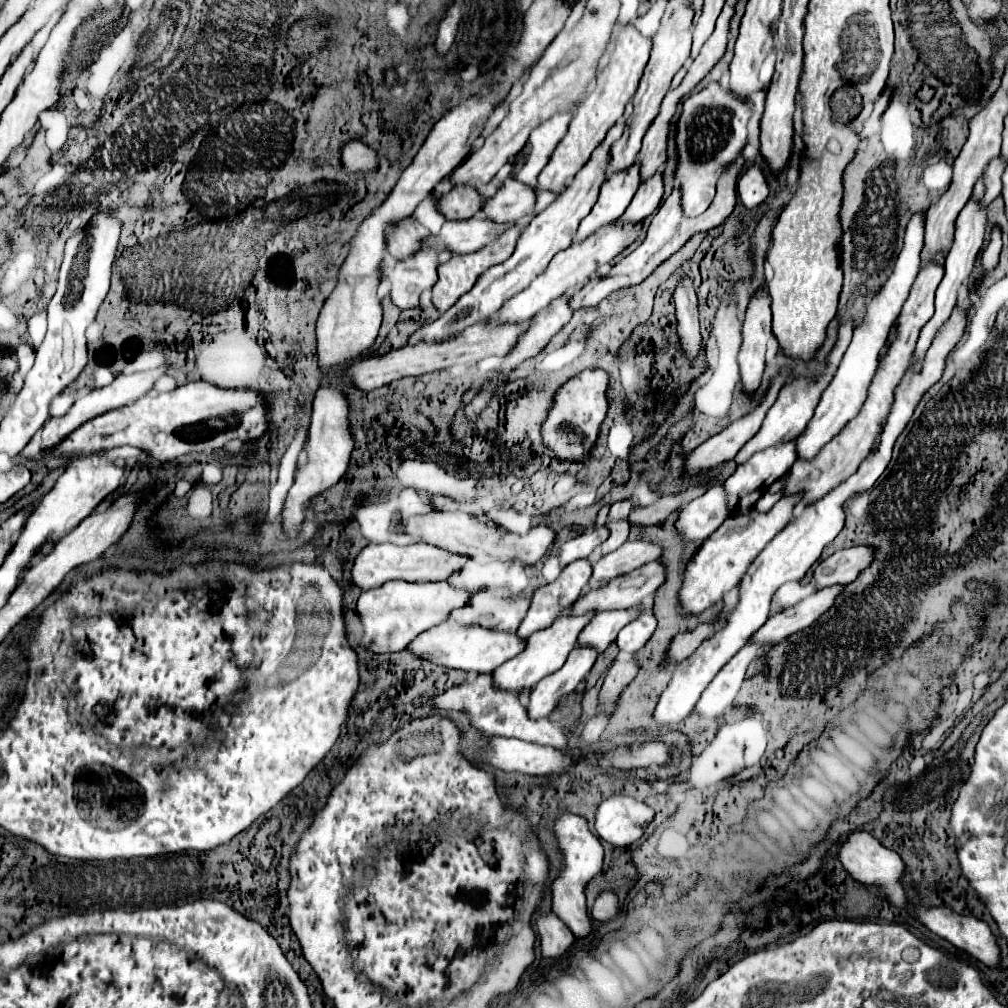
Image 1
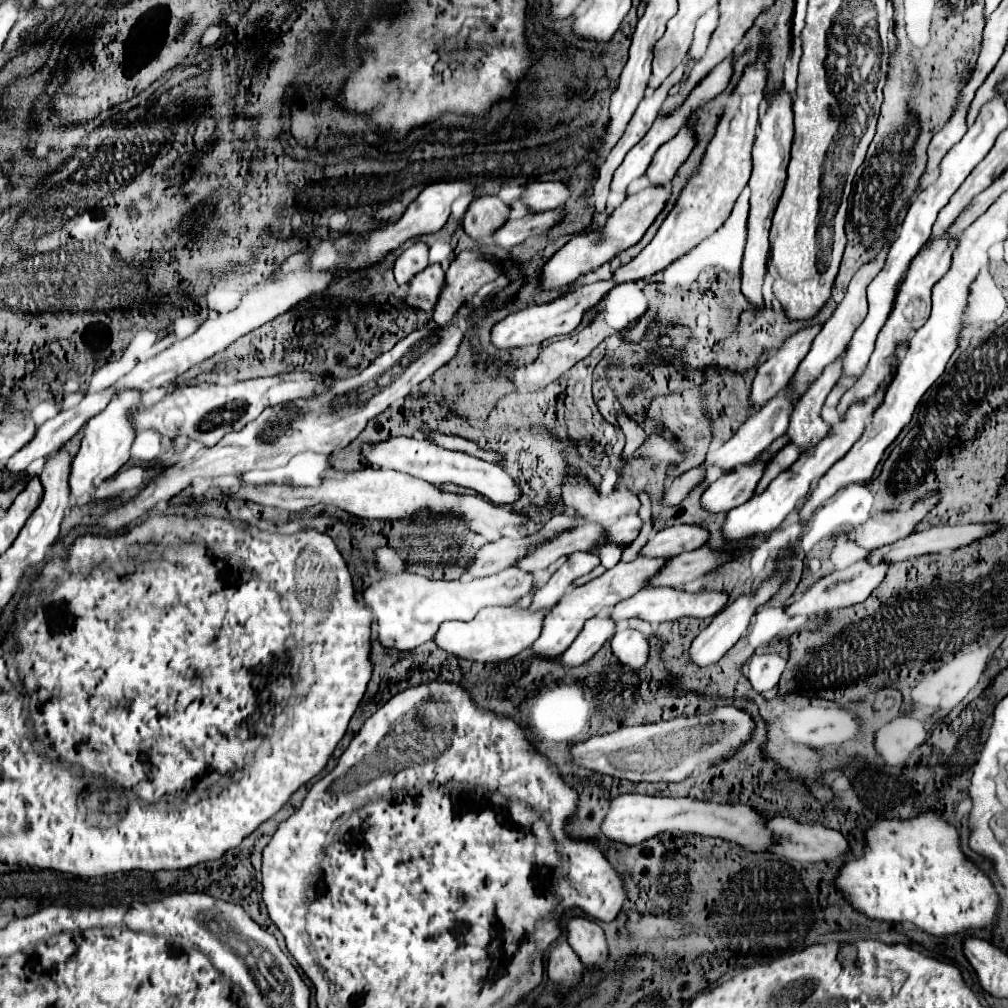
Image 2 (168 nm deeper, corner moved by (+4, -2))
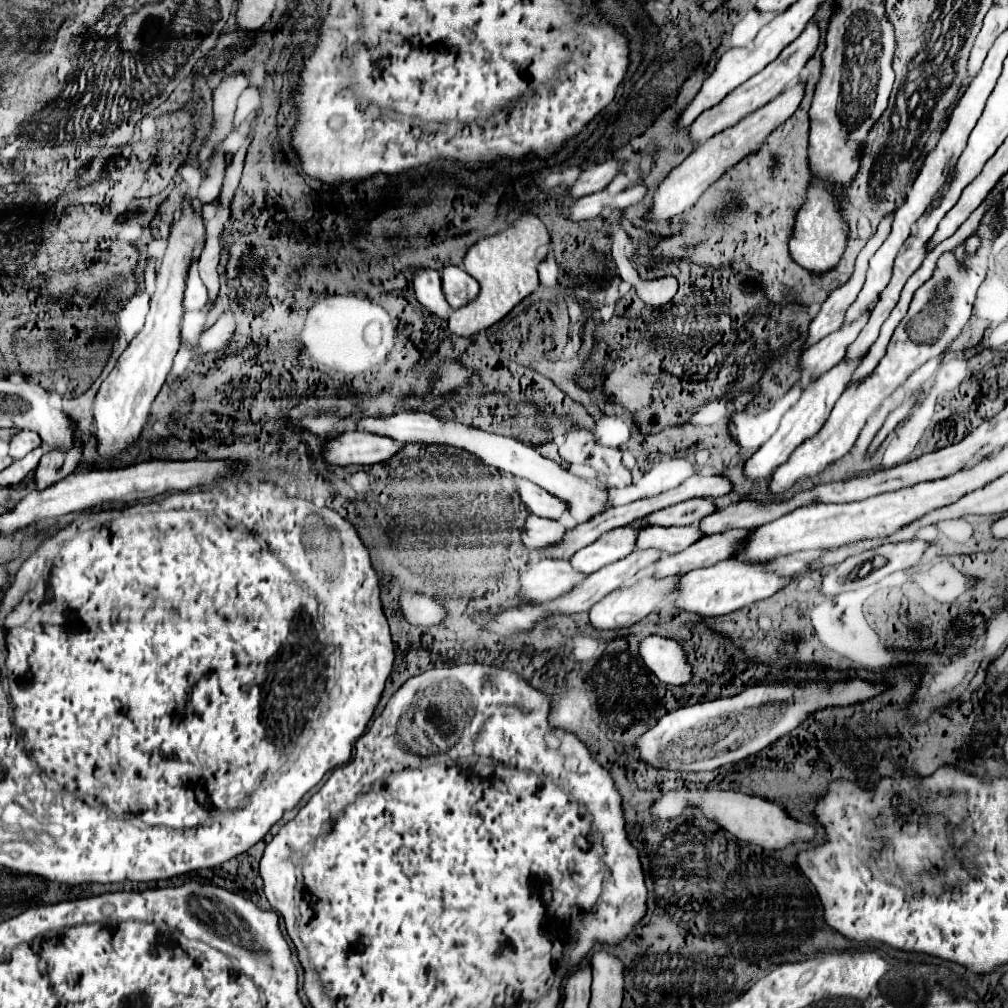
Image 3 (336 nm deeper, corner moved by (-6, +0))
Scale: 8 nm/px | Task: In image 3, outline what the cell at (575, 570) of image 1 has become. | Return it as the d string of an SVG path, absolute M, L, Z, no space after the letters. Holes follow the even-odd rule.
M619 527L609 533L603 533L595 543L583 547L571 557L571 565L579 573L595 573L601 567L627 557L635 549L635 529Z

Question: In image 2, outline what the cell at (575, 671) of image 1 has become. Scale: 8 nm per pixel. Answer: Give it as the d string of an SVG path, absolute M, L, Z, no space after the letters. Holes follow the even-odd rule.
M601 613L595 615L593 619L587 619L585 627L581 629L581 633L577 635L577 639L571 643L571 647L565 651L565 655L561 655L561 663L565 667L577 667L581 663L585 663L587 659L593 657L593 653L597 653L601 649L601 645L611 639L617 631L615 621Z

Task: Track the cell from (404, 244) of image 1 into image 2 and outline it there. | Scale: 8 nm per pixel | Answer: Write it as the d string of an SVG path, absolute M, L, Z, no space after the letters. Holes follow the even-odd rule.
M413 241L395 261L395 279L401 287L407 287L413 279L413 275L421 273L429 263L427 263L427 245L423 241Z

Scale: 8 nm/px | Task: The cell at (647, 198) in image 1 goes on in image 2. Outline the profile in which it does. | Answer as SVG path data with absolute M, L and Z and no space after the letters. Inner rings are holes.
M683 125L679 129L679 133L673 139L669 139L667 143L663 143L659 147L659 151L655 153L655 157L647 169L647 177L651 179L651 183L661 185L661 183L667 183L669 179L673 179L677 169L687 161L687 157L695 149L695 145L697 145L697 139L695 139L693 125Z

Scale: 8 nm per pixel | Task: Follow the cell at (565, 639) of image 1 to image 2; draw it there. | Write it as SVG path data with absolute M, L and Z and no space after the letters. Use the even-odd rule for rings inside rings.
M639 557L631 563L619 561L613 569L605 571L601 577L597 577L577 589L569 589L561 597L561 601L547 613L543 631L541 631L539 639L531 645L533 651L547 659L555 659L557 655L563 655L567 651L567 647L575 641L575 637L579 635L579 631L583 629L583 625L589 617L595 617L603 607L613 607L619 601L635 595L639 589L643 589L649 583L653 573L657 575L657 571L661 571L661 567L665 567L665 563L669 563L669 561L667 559L645 559L645 557Z

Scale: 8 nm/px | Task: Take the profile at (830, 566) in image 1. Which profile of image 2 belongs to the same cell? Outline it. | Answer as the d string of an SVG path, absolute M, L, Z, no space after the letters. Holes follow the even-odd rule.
M971 523L971 525L937 525L929 527L921 533L913 533L897 543L885 545L881 549L871 551L869 559L875 563L879 559L889 559L891 563L901 561L903 557L911 555L925 555L925 553L945 553L953 551L955 547L969 545L977 539L989 537L1001 529L999 523Z

